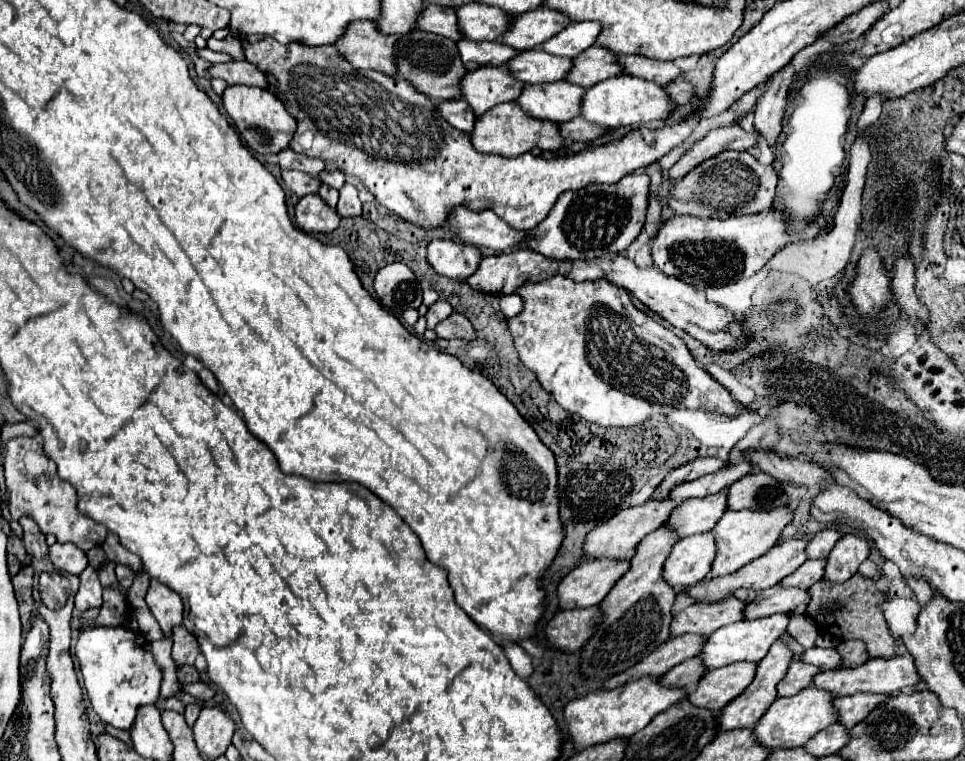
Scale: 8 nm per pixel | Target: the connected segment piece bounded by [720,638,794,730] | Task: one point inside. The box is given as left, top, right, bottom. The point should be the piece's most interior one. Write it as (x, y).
(748, 708)

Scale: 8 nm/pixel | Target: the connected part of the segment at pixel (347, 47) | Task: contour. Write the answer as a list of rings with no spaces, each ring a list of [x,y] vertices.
[[[354,22],[354,26],[346,30],[346,38],[342,38],[336,48],[354,68],[378,70],[396,78],[396,42],[398,36],[382,34],[374,22]]]

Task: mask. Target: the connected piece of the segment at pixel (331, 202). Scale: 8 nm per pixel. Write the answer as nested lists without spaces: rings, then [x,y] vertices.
[[[322,184],[320,186],[320,190],[318,190],[318,194],[322,196],[322,200],[328,204],[328,206],[336,206],[336,202],[338,202],[338,192],[334,190],[334,188],[330,188],[330,186],[326,186],[326,184]]]

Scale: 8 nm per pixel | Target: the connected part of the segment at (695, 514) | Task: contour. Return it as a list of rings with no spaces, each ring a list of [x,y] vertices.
[[[718,492],[714,496],[696,500],[684,500],[680,506],[676,506],[674,514],[670,514],[670,520],[674,522],[674,526],[678,526],[678,534],[682,536],[710,532],[728,510],[726,500],[728,492]]]

